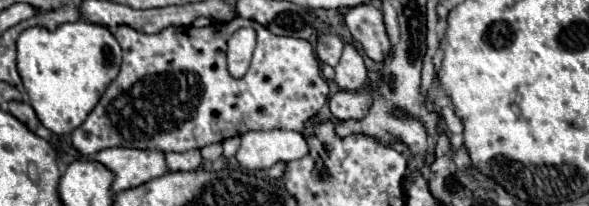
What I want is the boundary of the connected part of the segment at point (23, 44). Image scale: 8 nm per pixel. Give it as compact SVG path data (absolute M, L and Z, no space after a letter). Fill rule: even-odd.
M86 20L62 24L52 32L42 26L28 28L16 44L18 72L30 104L44 128L54 134L70 134L86 120L108 84L118 76L122 64L120 44L108 28Z

